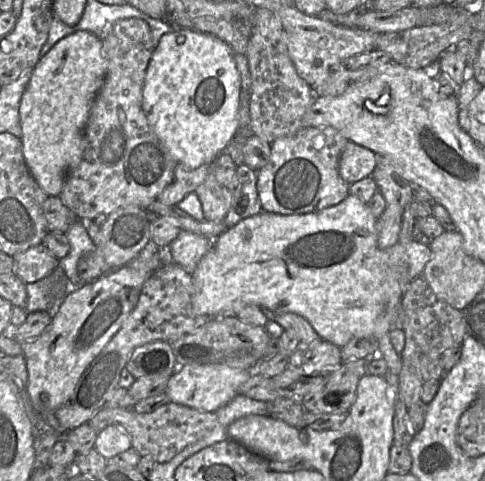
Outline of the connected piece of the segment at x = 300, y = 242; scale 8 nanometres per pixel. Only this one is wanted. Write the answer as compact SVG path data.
M349 194L340 203L324 208L316 212L304 214L283 215L272 212L261 211L260 213L247 217L233 226L227 228L222 234L213 240L211 248L201 257L196 269L191 273L194 286L192 296L192 309L200 316L236 316L237 312L245 305L257 305L266 307L275 314L291 312L304 317L317 332L320 338L327 340L337 347L344 347L351 339L364 336L373 336L379 343L379 355L387 362L388 371L399 375L402 367L400 355L395 351L390 340L390 324L393 314L396 312L399 318L399 304L409 283L417 276L423 275L424 268L431 258L430 246L418 243L413 239L407 244L400 241L395 245L381 249L377 244L377 219L373 216L370 206L363 203L356 196Z

